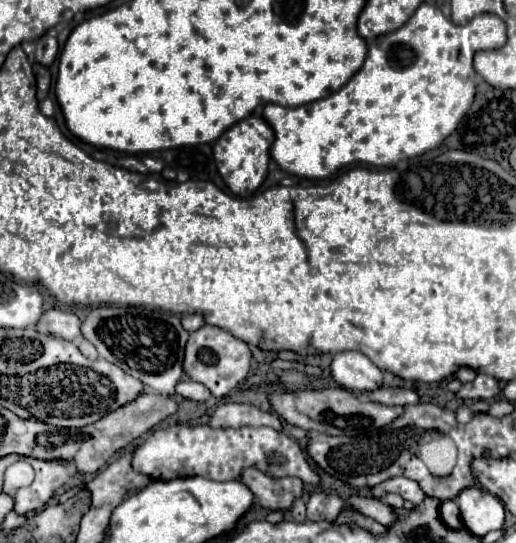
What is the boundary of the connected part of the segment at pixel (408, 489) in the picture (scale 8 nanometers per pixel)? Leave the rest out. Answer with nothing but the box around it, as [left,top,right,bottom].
[369,476,427,506]

